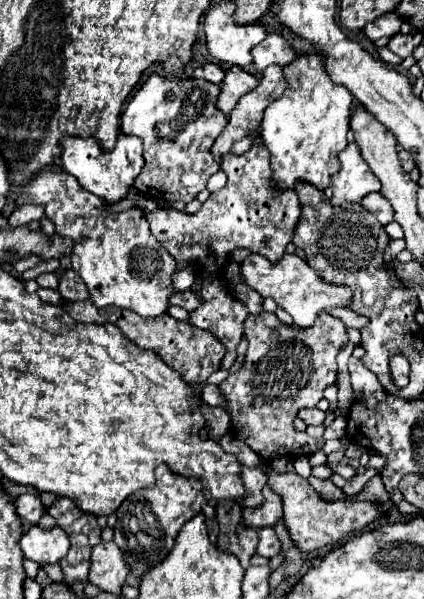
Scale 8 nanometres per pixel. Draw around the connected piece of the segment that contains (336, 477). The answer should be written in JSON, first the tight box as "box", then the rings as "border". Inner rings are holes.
{"box":[331,468,383,496],"border":[[[368,468],[365,473],[363,474],[356,474],[352,479],[346,480],[341,477],[339,474],[333,473],[331,476],[332,482],[347,496],[355,495],[359,493],[365,487],[366,483],[376,475],[380,475],[383,468],[380,470],[374,468]]]}

